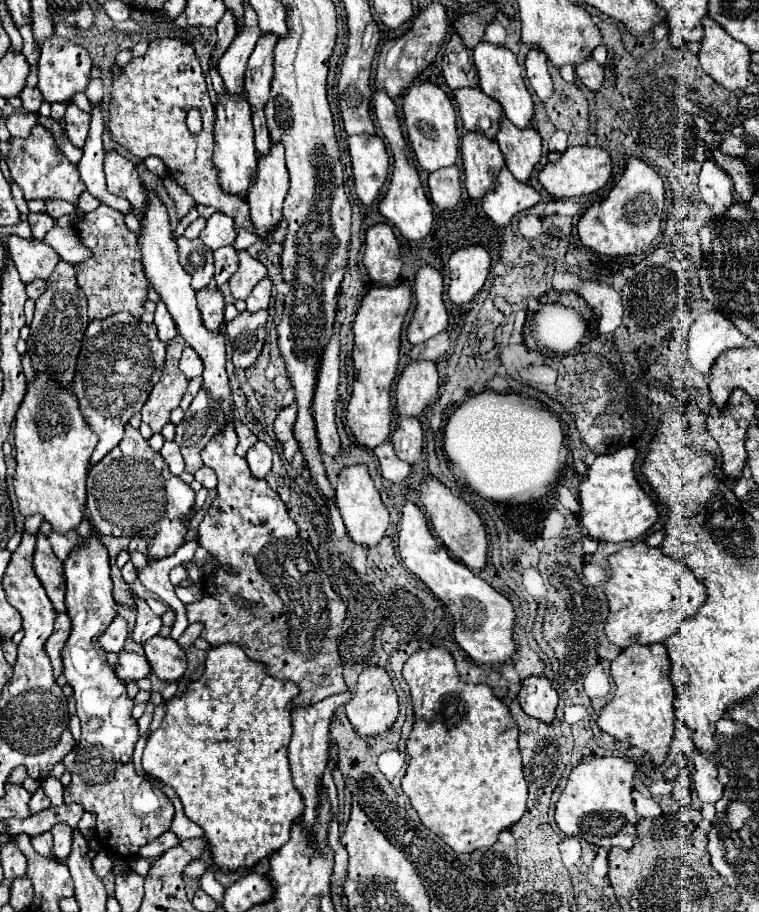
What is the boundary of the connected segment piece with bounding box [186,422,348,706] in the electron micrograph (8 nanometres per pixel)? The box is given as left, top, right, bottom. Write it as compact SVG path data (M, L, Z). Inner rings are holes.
M230 422L226 424L224 432L216 434L200 452L202 462L218 474L218 496L208 508L198 530L200 546L204 546L222 566L230 566L234 574L218 570L216 574L206 578L202 600L186 604L186 616L188 622L204 624L202 638L206 638L212 648L228 642L238 644L250 660L262 662L272 678L292 680L300 688L298 698L294 698L294 706L314 704L346 690L342 660L338 654L338 636L342 634L348 612L346 602L332 588L330 576L320 568L312 544L300 538L298 526L290 518L288 508L284 506L280 496L266 484L266 480L256 480L250 474L246 460L234 452L236 444L238 438ZM236 598L246 600L248 608L240 608L236 604Z

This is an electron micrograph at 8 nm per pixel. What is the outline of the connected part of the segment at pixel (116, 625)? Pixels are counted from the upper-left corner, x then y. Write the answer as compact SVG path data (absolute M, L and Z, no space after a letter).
M116 616L114 622L108 626L108 630L102 634L100 644L106 652L120 652L124 648L124 642L128 638L128 622L122 616Z

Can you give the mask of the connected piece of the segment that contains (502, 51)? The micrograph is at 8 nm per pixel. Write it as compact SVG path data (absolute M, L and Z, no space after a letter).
M480 42L474 48L474 62L476 62L482 92L486 92L496 102L500 102L506 118L512 124L516 124L518 128L528 128L532 124L532 118L534 118L534 102L532 102L532 96L530 96L524 80L522 80L516 56L508 48L494 46L490 42Z

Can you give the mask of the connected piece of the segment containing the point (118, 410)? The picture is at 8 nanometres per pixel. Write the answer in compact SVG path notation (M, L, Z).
M126 312L112 314L108 320L90 322L84 334L74 380L74 394L80 402L80 412L98 436L90 464L96 464L118 446L130 416L140 412L148 392L156 380L160 380L164 360L166 344L158 340L154 324L144 324Z

